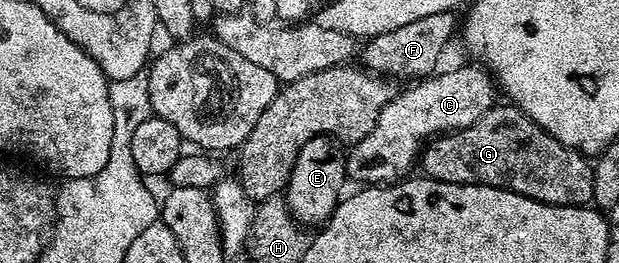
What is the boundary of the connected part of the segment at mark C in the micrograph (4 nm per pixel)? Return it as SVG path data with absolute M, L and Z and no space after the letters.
M474 65L475 67L459 67L456 71L447 71L442 75L442 73L436 73L430 77L420 78L418 81L412 82L415 83L412 85L408 91L400 90L396 94L395 98L389 101L389 105L385 105L385 109L381 109L381 117L377 117L377 125L373 125L373 133L369 133L369 137L365 137L362 141L357 144L354 144L346 152L345 158L347 160L347 174L352 180L356 179L356 184L359 185L390 185L392 183L400 182L412 174L411 166L416 166L417 160L420 158L421 152L425 144L448 132L448 131L460 131L466 127L472 127L475 122L478 121L481 117L485 117L491 111L491 108L496 106L497 99L495 99L495 91L497 95L497 84L490 71L482 65Z

